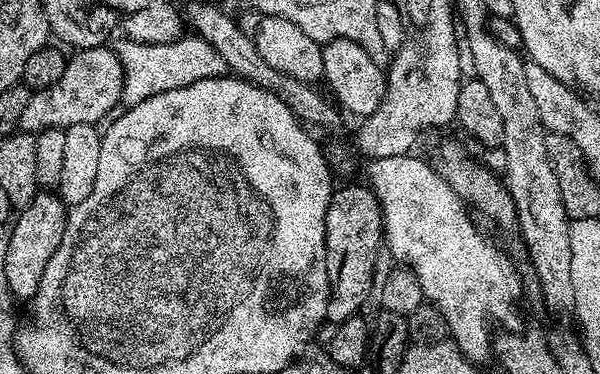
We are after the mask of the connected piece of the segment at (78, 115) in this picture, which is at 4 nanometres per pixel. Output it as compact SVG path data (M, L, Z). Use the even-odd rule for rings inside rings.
M111 47L81 48L68 61L66 70L54 86L37 88L22 113L20 128L38 133L47 128L69 128L79 124L99 125L107 112L117 111L124 94L124 67Z

